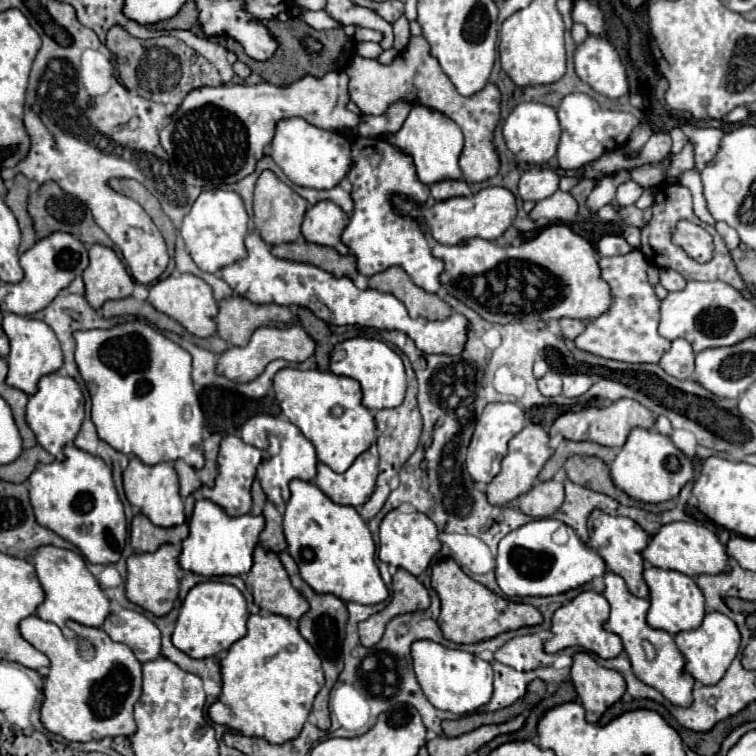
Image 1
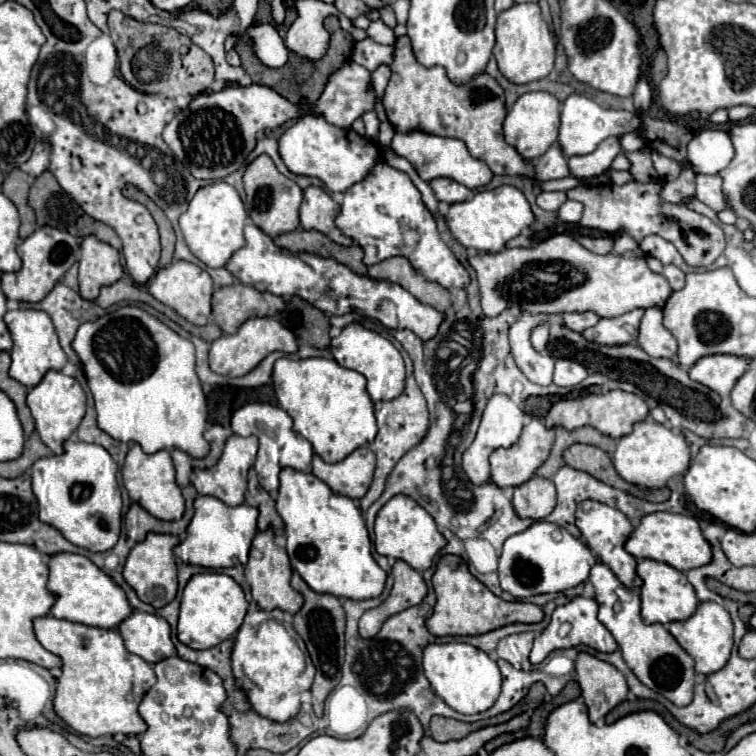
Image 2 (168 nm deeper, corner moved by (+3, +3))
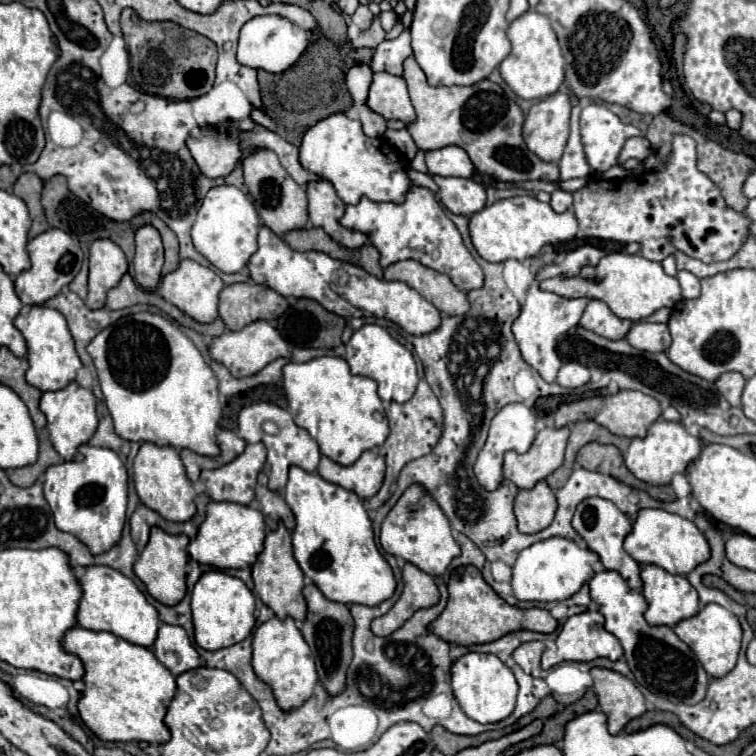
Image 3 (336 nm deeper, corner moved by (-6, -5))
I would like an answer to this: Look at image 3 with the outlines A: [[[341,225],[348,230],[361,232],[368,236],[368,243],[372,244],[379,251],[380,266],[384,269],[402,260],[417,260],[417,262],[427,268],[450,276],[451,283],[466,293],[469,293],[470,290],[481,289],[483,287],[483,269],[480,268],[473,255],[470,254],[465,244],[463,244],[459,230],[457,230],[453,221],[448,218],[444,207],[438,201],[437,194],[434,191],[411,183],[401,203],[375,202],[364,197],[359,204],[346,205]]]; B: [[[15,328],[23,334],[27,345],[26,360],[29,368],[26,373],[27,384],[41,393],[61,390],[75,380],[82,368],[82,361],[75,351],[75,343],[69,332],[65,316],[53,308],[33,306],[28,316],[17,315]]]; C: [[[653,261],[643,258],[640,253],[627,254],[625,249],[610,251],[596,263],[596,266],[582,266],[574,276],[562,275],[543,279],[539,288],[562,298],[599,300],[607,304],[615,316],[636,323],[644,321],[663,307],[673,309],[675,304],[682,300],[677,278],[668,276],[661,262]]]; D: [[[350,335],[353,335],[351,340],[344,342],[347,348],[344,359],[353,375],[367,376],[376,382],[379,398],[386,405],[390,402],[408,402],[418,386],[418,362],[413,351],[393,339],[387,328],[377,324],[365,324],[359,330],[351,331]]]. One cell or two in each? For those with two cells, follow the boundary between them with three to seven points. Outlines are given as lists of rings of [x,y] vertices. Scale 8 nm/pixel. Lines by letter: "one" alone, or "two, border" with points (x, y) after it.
A: one
B: one
C: one
D: one

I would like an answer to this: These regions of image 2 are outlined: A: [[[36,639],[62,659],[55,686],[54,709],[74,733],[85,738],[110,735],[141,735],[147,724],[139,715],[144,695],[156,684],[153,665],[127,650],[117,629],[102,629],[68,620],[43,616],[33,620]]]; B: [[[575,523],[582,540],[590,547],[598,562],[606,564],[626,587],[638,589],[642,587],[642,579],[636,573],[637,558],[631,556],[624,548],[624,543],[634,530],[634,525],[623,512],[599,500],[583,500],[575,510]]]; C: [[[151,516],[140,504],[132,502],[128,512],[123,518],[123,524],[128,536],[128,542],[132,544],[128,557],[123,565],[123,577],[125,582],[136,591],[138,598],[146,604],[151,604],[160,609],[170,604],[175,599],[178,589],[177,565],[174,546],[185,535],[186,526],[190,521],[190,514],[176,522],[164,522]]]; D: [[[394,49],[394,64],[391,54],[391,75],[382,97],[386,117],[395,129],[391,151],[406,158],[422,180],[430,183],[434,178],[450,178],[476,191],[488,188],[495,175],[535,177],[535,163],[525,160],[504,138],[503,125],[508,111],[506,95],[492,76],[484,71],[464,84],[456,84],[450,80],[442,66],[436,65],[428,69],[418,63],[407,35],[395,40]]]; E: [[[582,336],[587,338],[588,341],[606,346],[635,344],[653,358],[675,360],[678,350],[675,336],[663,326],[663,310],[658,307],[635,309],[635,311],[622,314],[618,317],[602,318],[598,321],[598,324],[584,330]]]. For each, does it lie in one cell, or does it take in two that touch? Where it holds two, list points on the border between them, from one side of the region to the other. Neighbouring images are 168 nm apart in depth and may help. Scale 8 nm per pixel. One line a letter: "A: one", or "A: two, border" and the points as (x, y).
A: one
B: one
C: two, border (179, 538), (172, 533), (151, 531), (143, 539), (132, 544)
D: two, border (395, 131), (417, 129), (456, 137), (494, 175)
E: two, border (644, 309), (638, 325), (637, 344)

